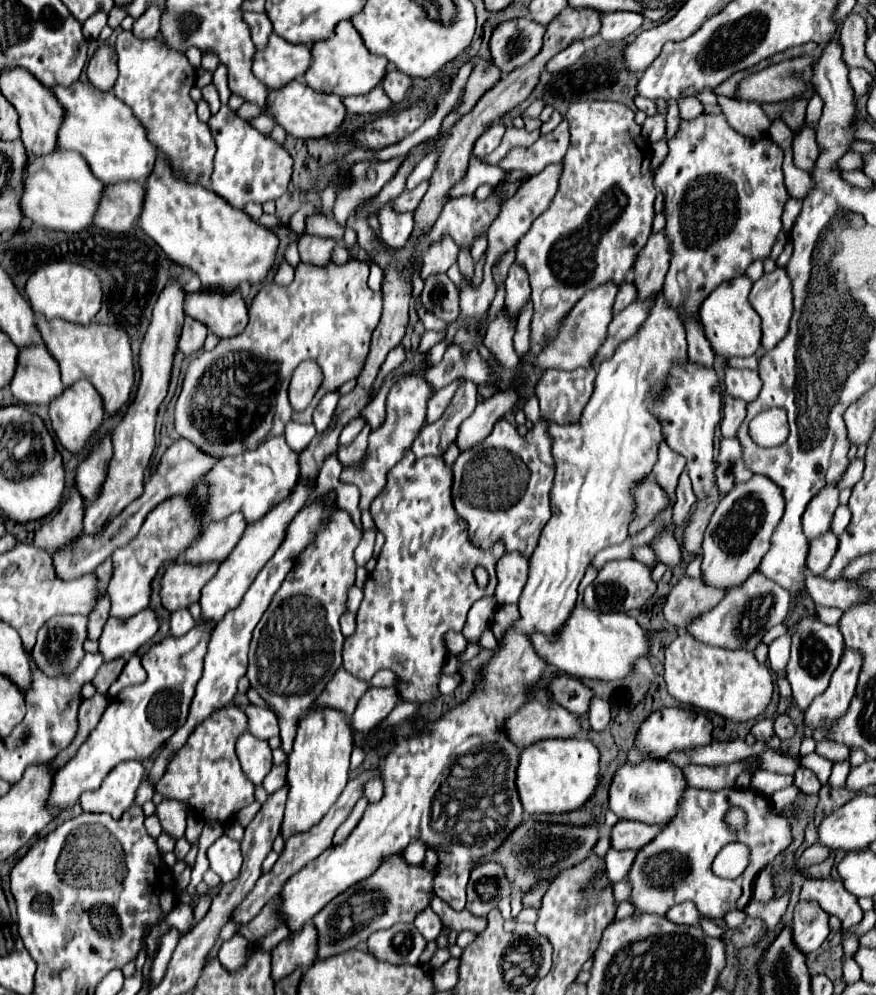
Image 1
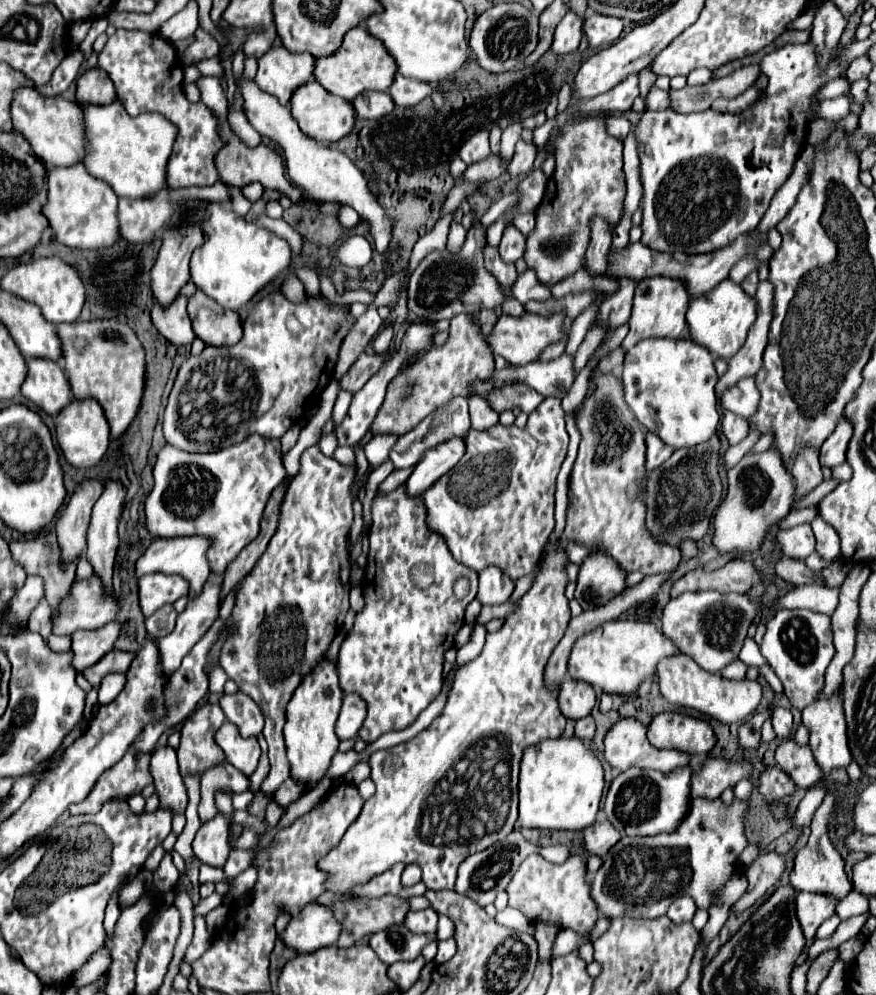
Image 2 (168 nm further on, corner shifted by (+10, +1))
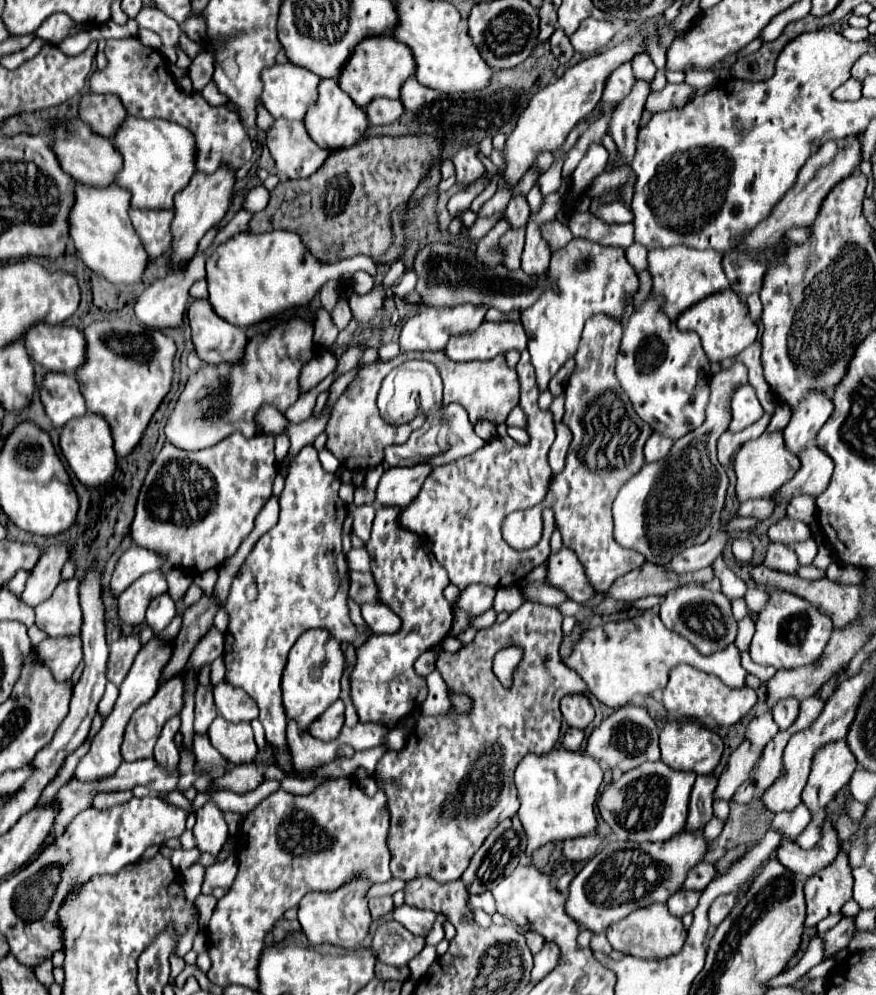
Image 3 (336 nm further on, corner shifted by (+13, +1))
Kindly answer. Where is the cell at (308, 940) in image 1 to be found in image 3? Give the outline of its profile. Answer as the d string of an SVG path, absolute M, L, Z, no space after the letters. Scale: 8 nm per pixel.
M359 878L339 890L333 892L311 892L303 902L299 902L297 918L301 924L303 934L307 936L309 944L337 944L345 948L357 948L369 932L371 914L367 908L367 900L363 898L369 882Z

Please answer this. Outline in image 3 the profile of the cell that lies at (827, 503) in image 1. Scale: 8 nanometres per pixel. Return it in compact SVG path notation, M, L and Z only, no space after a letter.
M809 392L783 430L787 450L799 456L807 446L811 446L815 434L819 434L823 422L827 422L827 418L831 416L831 410L833 402L825 394Z

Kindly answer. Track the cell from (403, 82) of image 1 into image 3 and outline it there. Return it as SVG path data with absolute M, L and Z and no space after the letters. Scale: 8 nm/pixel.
M413 76L407 78L407 82L403 82L401 86L401 102L405 110L417 110L419 106L431 102L433 98L435 98L435 90L419 84Z

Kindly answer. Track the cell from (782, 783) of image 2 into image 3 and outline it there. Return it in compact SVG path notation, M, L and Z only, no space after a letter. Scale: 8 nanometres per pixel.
M747 780L745 784L741 784L741 786L737 788L737 792L733 794L733 800L745 804L745 802L749 802L753 796L755 796L755 784L753 784L753 780Z

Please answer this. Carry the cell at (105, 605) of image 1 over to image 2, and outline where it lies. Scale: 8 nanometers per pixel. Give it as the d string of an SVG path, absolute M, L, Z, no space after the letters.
M50 532L36 540L10 542L10 552L26 574L34 574L44 580L44 592L50 594L46 594L50 606L58 606L58 598L62 598L62 594L66 594L74 582L76 562L72 562L68 568L60 564L56 534Z

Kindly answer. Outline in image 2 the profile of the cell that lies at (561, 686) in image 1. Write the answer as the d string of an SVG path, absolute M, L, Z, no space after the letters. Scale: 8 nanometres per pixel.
M566 678L562 682L562 690L558 696L560 710L566 718L580 720L592 712L596 706L596 692L588 682Z

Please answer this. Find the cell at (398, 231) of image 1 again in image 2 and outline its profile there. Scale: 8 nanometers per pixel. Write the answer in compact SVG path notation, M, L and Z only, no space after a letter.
M242 78L242 98L244 98L244 108L246 108L250 124L262 136L276 142L282 148L282 152L286 154L284 158L286 158L286 168L288 168L290 180L296 182L296 186L304 188L306 194L310 194L318 200L336 200L336 202L344 202L344 204L352 206L370 224L372 236L374 236L374 248L378 254L384 256L388 242L390 242L392 220L386 216L384 208L376 202L376 198L368 190L364 174L352 164L352 160L346 154L342 154L340 150L332 150L332 148L320 144L318 140L302 134L302 130L298 128L298 122L292 118L290 108L276 102L274 96L258 90L256 82Z

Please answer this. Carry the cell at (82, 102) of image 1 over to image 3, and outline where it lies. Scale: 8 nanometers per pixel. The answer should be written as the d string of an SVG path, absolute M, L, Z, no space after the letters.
M127 116L113 136L115 148L123 156L123 166L115 182L131 192L133 208L173 208L173 196L189 184L195 170L195 140L179 124L167 120L143 120Z

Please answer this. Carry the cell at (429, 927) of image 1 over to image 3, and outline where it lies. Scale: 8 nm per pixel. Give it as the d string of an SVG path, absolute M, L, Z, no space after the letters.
M403 904L401 908L393 910L393 918L397 922L401 922L411 934L415 934L415 936L427 936L429 930L435 924L437 914L431 912L431 910L423 910L423 908L415 908L415 906Z

